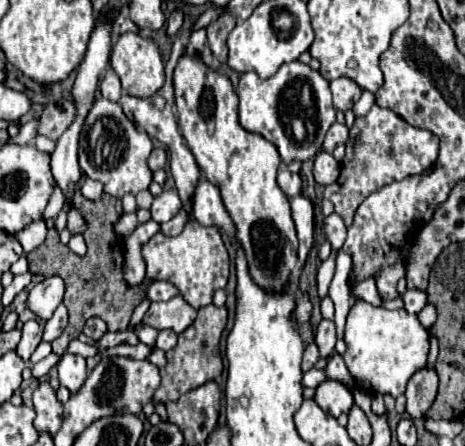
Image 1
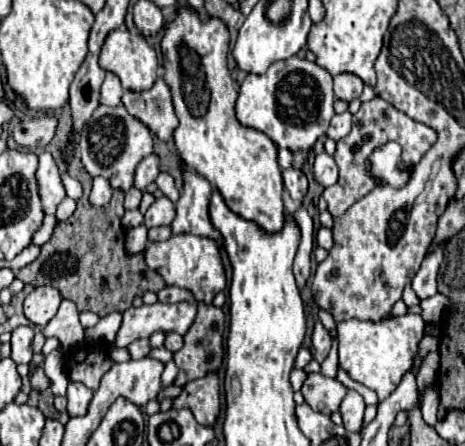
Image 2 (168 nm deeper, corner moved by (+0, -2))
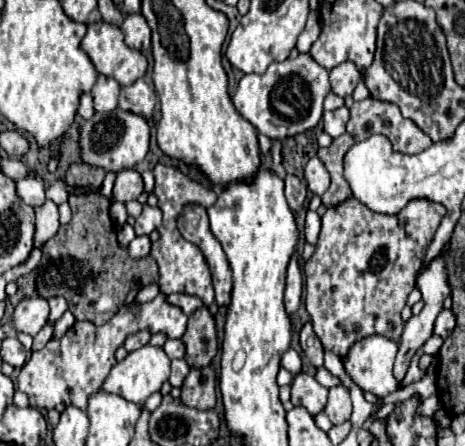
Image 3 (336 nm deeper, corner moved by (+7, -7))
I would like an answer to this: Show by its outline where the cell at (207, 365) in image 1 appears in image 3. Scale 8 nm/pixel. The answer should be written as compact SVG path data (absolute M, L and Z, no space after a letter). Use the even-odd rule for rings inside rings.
M206 306L198 308L188 318L188 328L182 336L182 342L186 346L184 360L190 368L204 368L212 362L212 358L218 352L218 338L214 316Z

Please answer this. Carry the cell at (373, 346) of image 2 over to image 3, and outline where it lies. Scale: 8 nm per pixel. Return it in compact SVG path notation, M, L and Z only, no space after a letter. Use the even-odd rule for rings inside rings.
M366 336L348 350L348 356L344 356L344 370L360 390L384 398L398 388L392 376L396 352L396 340L388 340L386 336Z

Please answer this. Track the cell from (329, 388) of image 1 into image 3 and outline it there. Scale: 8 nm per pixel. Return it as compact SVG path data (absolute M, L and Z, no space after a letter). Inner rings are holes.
M304 372L294 376L292 382L292 404L304 406L310 414L318 414L324 410L324 404L328 400L328 388L320 386L314 376L308 376Z

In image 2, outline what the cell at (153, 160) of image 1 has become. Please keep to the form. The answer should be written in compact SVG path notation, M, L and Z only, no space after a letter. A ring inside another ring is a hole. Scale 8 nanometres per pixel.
M149 155L147 159L143 159L137 165L135 177L133 177L133 187L143 191L151 181L157 179L157 175L159 175L159 157L157 155Z

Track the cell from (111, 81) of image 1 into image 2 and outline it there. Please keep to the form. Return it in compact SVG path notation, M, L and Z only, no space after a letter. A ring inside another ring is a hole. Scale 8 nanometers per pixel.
M107 73L101 85L101 103L115 107L121 103L121 95L123 95L123 87L119 83L119 77L115 73Z

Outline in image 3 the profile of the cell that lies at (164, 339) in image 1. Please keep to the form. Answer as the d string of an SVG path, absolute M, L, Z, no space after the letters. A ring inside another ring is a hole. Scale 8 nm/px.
M166 340L164 352L166 352L166 356L168 356L170 360L174 360L174 358L182 358L184 352L186 352L186 348L184 348L182 340Z

